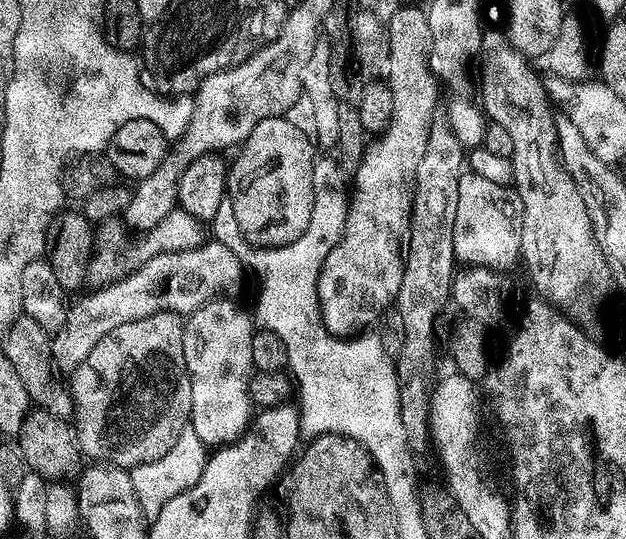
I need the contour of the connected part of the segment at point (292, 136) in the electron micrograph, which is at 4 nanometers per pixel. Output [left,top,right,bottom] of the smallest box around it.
[226,116,317,248]

